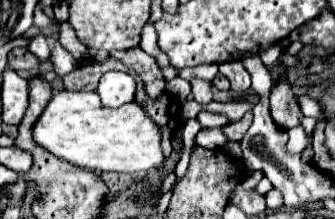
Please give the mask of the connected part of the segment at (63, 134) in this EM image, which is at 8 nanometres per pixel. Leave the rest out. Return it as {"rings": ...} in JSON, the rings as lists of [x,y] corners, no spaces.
{"rings":[[[61,90],[55,92],[49,106],[37,120],[33,128],[33,138],[39,146],[49,150],[61,160],[67,160],[79,168],[95,170],[95,172],[123,172],[123,174],[135,174],[135,172],[147,172],[153,168],[163,168],[167,158],[161,150],[161,128],[145,114],[143,106],[137,102],[129,102],[119,108],[107,108],[101,104],[101,98],[97,92],[69,92]]]}

